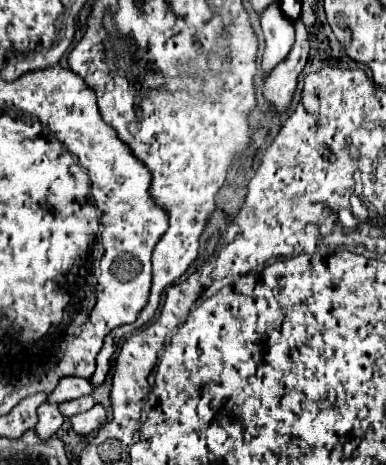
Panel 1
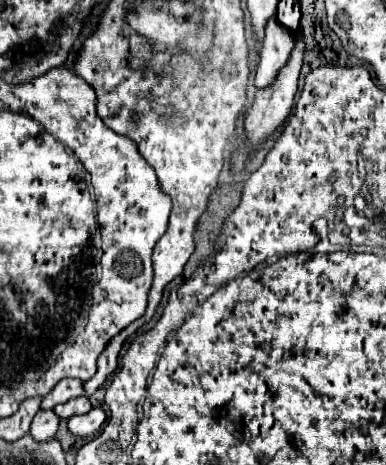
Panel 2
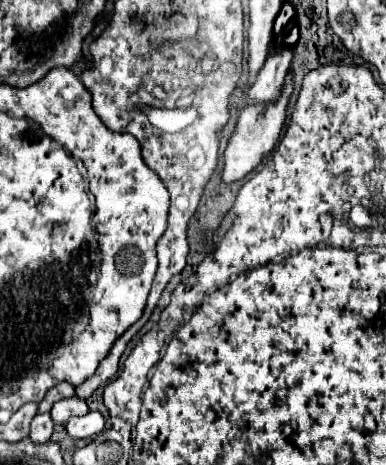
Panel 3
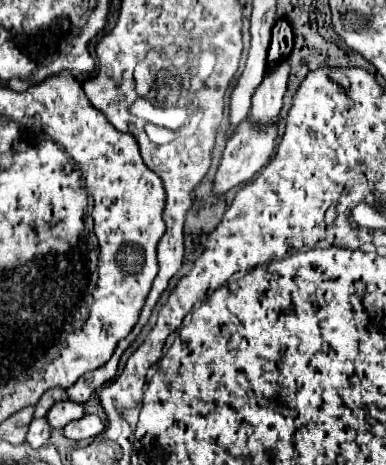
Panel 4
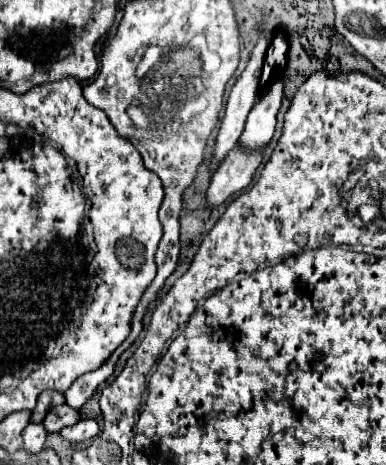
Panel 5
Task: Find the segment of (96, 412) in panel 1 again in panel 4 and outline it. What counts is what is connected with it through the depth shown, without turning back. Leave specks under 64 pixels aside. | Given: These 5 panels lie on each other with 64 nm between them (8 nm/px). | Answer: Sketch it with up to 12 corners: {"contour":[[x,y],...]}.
{"contour":[[96,414],[66,424],[64,434],[72,440],[92,438],[104,432]]}

